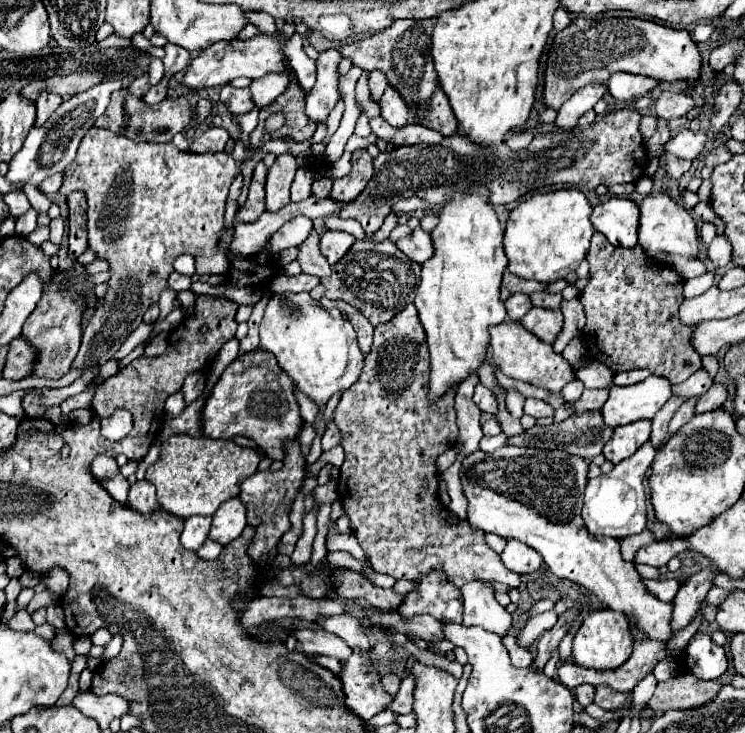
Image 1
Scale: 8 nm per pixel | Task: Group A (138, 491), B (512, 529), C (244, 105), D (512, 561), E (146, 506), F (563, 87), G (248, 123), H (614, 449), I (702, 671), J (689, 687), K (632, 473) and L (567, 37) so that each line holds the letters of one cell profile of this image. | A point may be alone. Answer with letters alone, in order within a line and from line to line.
A E
B
C
D
F L
G
H
I
J
K

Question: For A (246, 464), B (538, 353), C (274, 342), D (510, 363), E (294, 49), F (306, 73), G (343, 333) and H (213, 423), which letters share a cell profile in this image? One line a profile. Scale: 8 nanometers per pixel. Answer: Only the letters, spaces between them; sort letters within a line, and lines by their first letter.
A
B D
C G
E F
H

